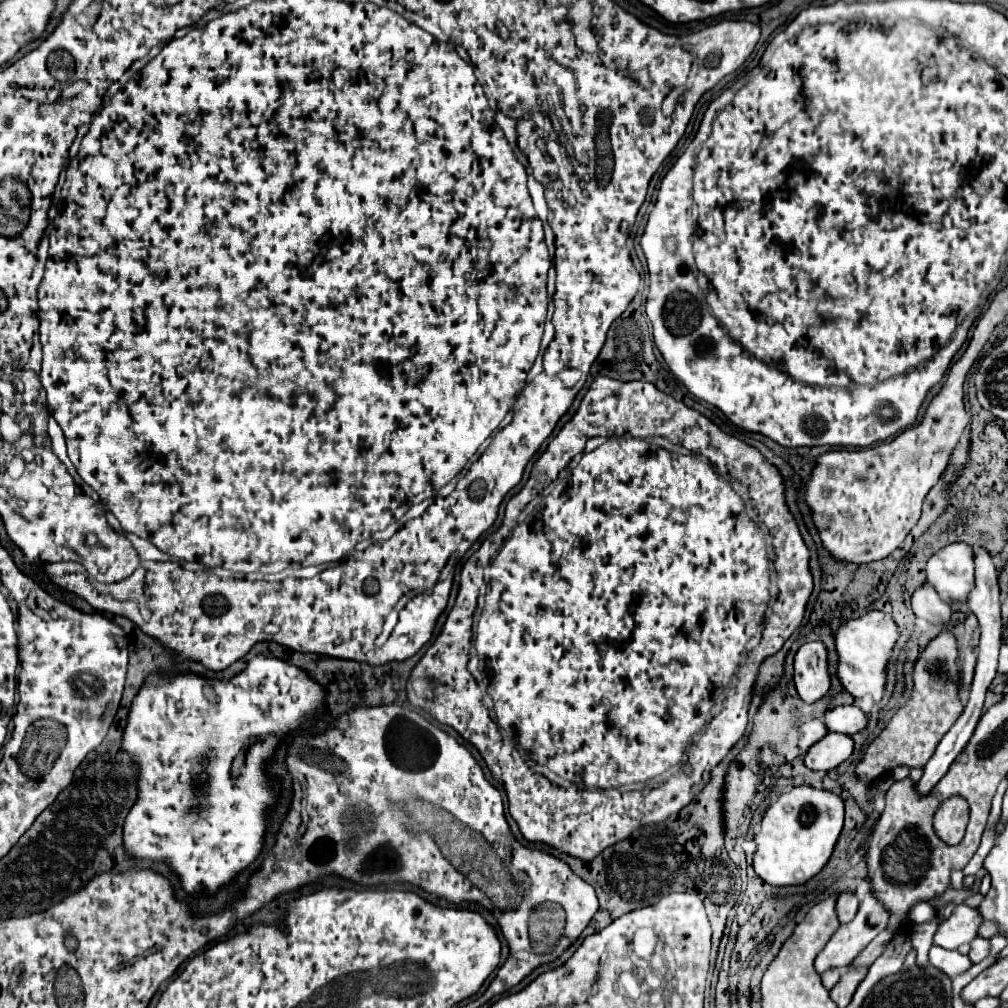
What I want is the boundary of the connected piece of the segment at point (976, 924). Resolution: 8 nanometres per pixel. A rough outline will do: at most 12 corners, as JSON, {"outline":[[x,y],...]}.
{"outline":[[959,904],[939,924],[933,944],[957,950],[979,936],[979,908]]}

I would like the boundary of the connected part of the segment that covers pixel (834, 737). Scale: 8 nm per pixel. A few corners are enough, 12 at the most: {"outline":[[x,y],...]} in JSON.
{"outline":[[831,732],[805,756],[819,772],[837,768],[853,754],[853,738]]}

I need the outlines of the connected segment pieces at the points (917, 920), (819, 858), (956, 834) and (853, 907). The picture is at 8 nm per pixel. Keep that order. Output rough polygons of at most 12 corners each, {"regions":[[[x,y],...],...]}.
{"regions":[[[915,904],[909,918],[913,924],[937,918],[937,908],[931,904]],[[793,786],[755,834],[753,868],[799,886],[829,862],[843,800]],[[951,796],[935,812],[935,830],[947,844],[959,844],[969,806]],[[853,894],[837,898],[839,924],[847,924],[857,914],[859,902]]]}

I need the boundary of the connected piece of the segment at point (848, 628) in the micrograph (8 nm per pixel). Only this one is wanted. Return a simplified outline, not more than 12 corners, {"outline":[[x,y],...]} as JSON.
{"outline":[[865,612],[835,634],[851,696],[883,698],[899,626]]}

